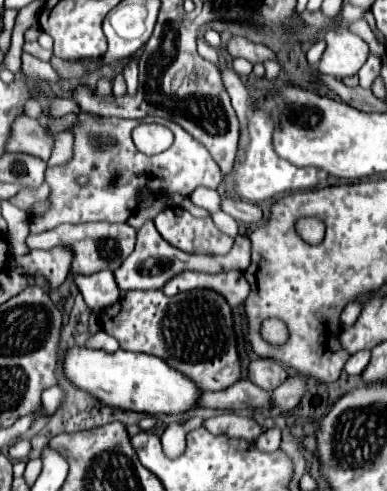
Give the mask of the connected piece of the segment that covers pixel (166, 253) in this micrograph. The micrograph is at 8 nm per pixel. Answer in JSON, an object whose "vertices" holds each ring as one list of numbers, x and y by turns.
{"vertices":[[145,220,145,224,137,230,137,244,133,254,115,270,115,280,119,290,151,290,161,288,169,278,183,270,201,270,201,272,221,272,221,270,247,270,251,264,251,242,247,236,237,236,235,246,225,256,201,256,187,254,173,248,169,242,161,238,153,220]]}

